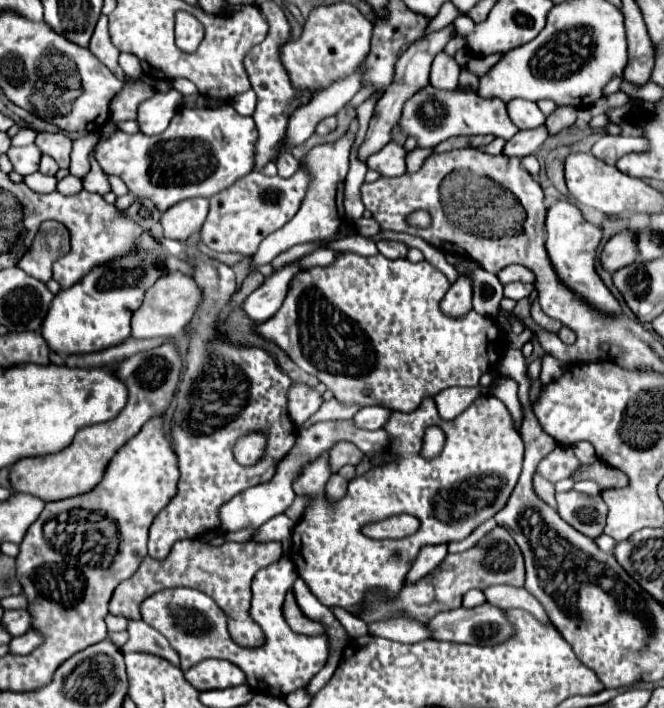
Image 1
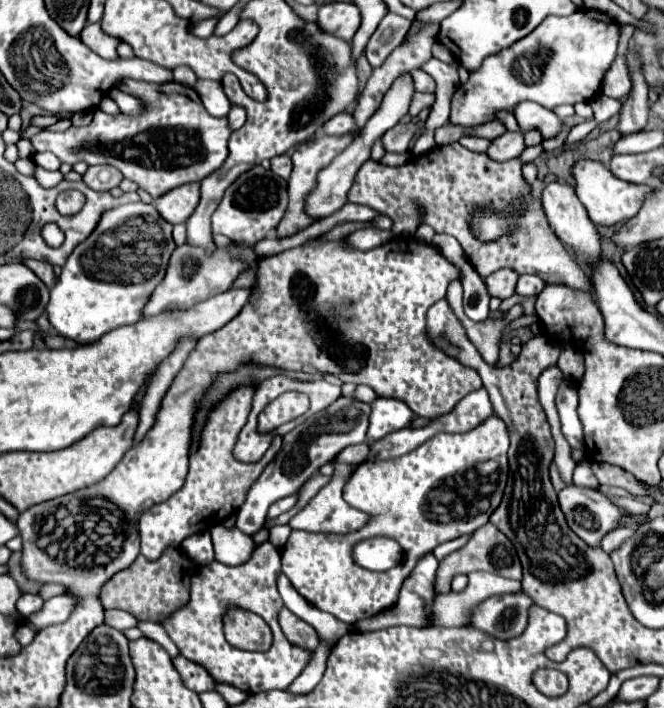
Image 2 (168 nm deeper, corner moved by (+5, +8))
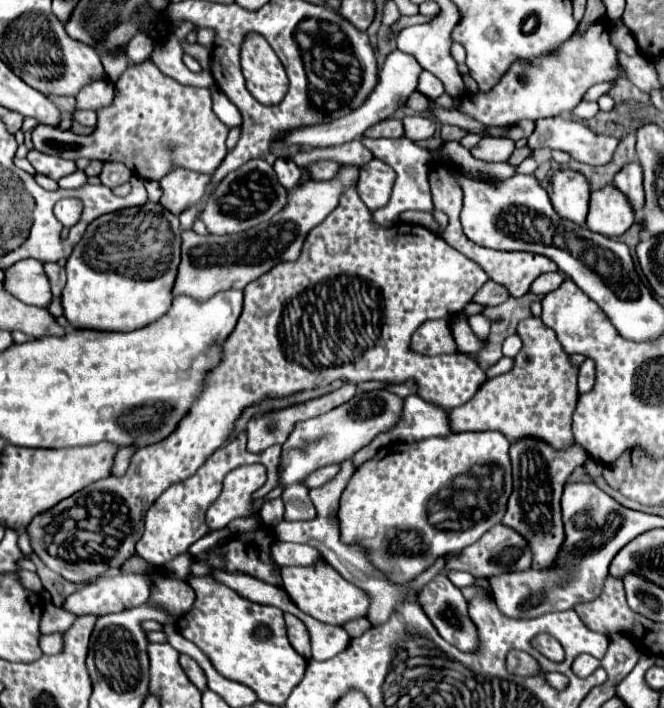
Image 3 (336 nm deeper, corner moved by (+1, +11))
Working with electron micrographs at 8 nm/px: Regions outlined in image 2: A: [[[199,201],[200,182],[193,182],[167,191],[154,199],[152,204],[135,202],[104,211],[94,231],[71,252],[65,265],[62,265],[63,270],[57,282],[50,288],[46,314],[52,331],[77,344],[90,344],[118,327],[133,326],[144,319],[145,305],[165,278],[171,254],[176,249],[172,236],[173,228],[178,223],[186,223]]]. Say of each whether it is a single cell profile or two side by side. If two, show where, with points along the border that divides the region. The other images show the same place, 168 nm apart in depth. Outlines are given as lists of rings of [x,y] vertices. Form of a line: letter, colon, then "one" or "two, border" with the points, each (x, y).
A: two, border (153, 203), (156, 210), (173, 226)

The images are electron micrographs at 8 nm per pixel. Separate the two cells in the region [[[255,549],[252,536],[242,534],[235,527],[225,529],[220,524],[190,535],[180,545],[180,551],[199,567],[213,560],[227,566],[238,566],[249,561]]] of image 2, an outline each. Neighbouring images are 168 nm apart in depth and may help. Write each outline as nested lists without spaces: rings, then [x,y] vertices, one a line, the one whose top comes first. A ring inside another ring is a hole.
[[[215,525],[210,529],[214,544],[214,561],[227,566],[238,566],[249,561],[252,551],[256,549],[252,536],[244,535],[235,527],[225,529],[222,525]]]
[[[210,530],[190,535],[182,541],[180,551],[197,566],[206,565],[214,560],[214,544]]]

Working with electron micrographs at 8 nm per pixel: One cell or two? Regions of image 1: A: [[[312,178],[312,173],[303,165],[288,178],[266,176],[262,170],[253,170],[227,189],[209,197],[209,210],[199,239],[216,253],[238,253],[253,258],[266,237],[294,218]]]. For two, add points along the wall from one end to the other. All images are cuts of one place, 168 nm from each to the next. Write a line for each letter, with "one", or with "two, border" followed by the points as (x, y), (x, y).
A: one

